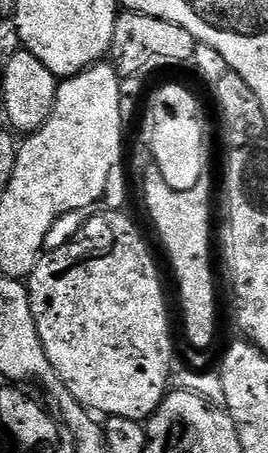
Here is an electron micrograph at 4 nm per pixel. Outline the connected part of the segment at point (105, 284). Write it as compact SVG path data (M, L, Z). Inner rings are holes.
M95 213L73 235L72 241L57 249L49 248L41 256L26 279L30 311L50 367L54 367L66 391L80 405L97 414L104 413L105 418L121 417L144 423L164 401L174 373L172 325L168 322L164 285L160 282L156 261L135 223L124 213Z

